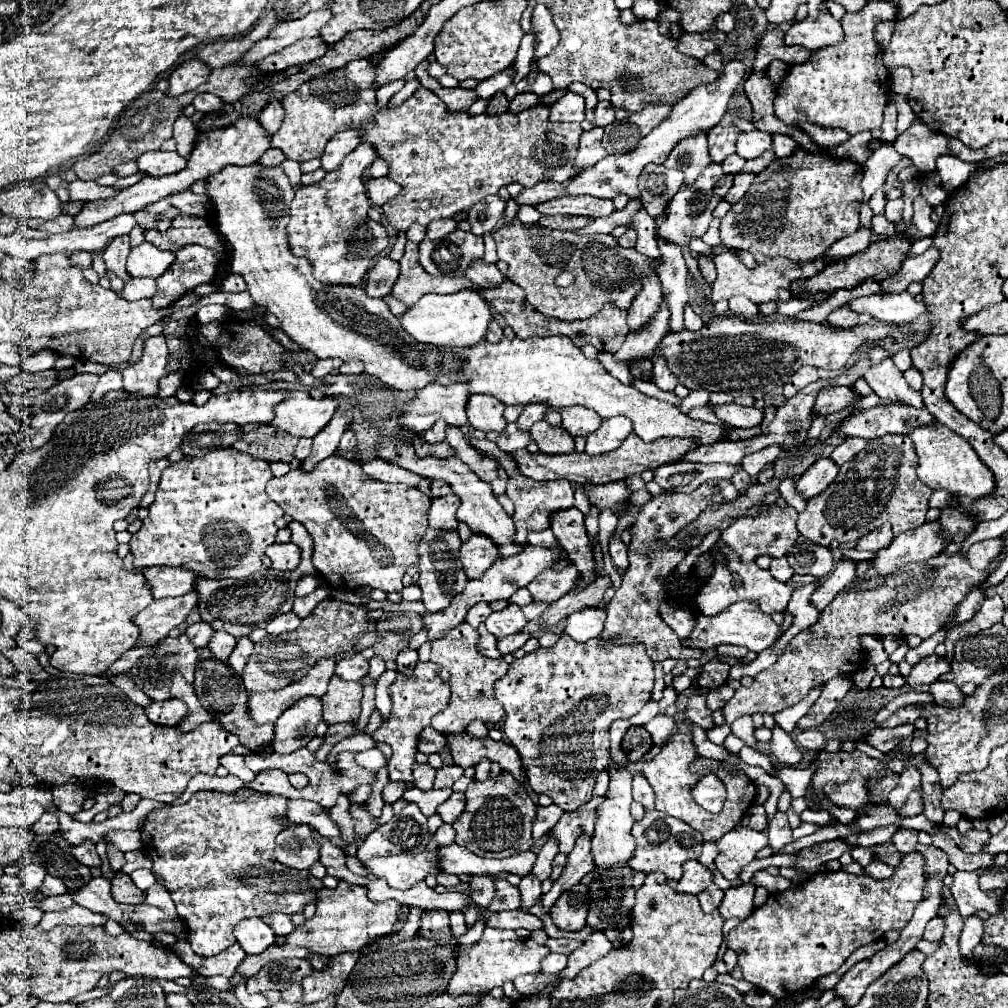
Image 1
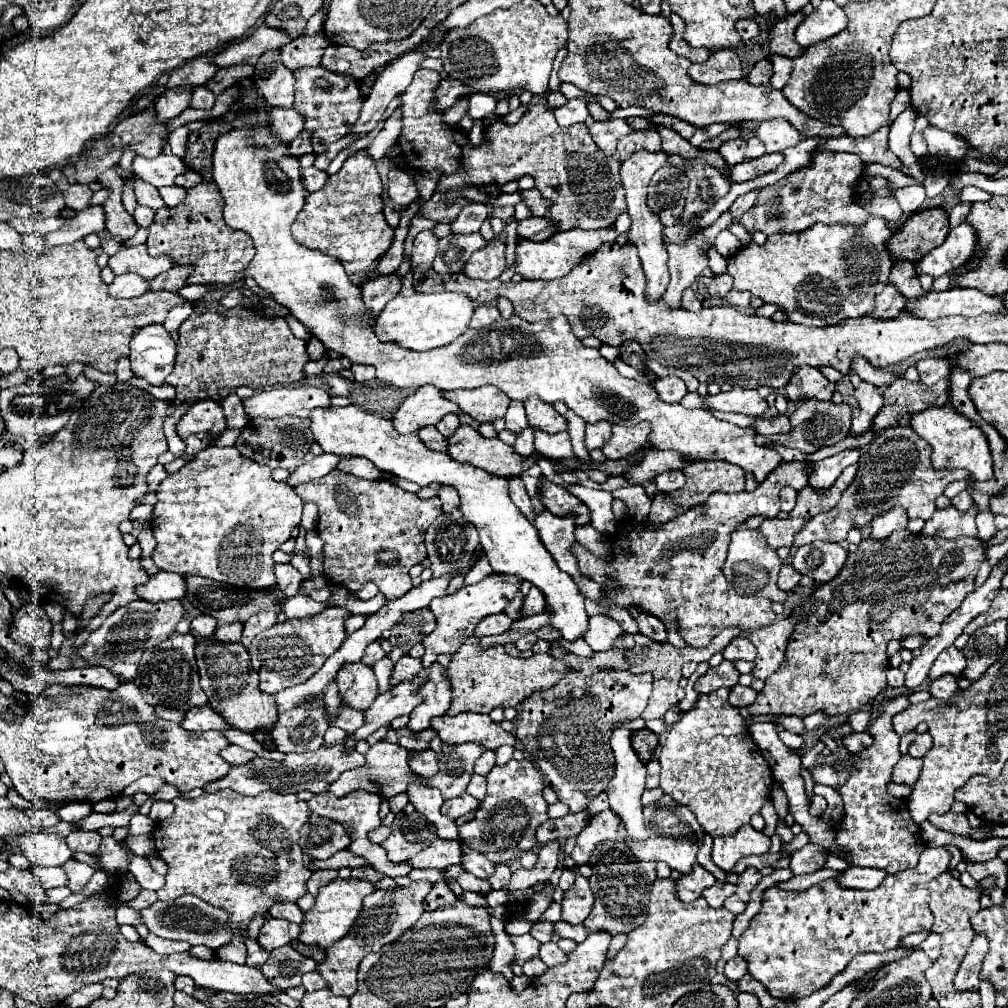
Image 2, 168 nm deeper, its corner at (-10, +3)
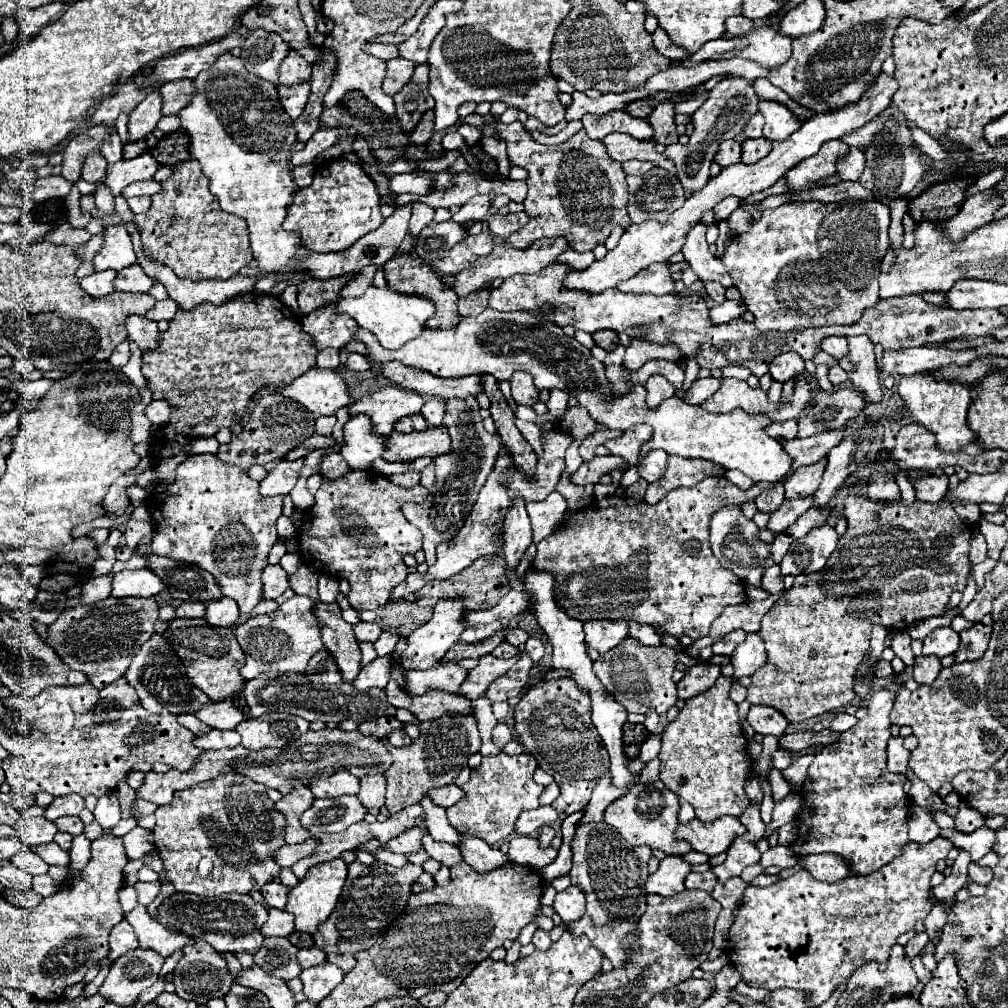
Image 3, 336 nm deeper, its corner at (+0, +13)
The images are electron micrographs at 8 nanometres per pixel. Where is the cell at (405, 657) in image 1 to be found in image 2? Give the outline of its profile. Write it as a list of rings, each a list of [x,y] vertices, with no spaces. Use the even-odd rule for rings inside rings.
[[[403,655],[397,663],[395,663],[395,669],[393,669],[393,675],[391,675],[391,687],[403,683],[403,681],[409,681],[415,677],[415,673],[419,673],[423,669],[421,661],[419,659],[413,659],[409,655]]]

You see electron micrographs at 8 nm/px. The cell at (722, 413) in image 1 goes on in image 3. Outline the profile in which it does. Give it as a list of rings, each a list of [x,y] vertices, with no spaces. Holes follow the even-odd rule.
[[[773,421],[769,427],[765,427],[765,433],[771,435],[773,439],[783,437],[783,439],[793,439],[797,435],[797,421]]]

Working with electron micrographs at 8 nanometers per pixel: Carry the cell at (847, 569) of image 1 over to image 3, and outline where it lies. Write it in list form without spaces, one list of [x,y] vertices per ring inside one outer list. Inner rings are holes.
[[[759,631],[747,633],[747,639],[733,651],[731,663],[735,667],[735,679],[743,675],[753,675],[767,661],[765,643]]]

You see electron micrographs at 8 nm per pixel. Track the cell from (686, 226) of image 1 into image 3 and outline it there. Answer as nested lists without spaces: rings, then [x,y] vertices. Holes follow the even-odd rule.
[[[729,75],[717,87],[713,87],[709,99],[693,113],[695,131],[689,137],[689,143],[687,145],[675,143],[675,145],[665,147],[663,155],[675,163],[677,177],[679,177],[687,195],[705,187],[705,183],[709,181],[709,165],[711,165],[713,155],[719,147],[719,141],[733,139],[735,135],[739,135],[741,129],[745,127],[745,123],[759,111],[757,103],[759,103],[759,99],[757,99],[753,87],[749,87],[749,81],[739,79],[735,75]]]

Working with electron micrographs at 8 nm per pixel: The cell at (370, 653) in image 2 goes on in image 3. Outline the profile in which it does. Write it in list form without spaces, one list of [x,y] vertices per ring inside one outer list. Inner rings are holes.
[[[363,621],[363,623],[359,623],[359,625],[353,627],[353,633],[355,633],[355,639],[357,639],[357,641],[371,641],[371,643],[375,643],[375,641],[379,639],[381,627]]]

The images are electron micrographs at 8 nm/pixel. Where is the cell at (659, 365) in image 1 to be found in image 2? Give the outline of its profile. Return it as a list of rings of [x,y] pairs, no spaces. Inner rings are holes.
[[[661,377],[653,387],[665,403],[679,403],[687,393],[687,387],[679,377]]]

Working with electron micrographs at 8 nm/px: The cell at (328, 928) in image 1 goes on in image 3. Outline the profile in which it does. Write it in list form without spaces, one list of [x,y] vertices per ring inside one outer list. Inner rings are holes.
[[[341,859],[323,863],[323,865],[315,865],[307,871],[305,879],[301,879],[299,885],[289,891],[289,901],[285,907],[285,911],[295,915],[295,931],[311,933],[311,935],[317,931],[317,925],[323,923],[331,915],[333,907],[337,905],[345,879],[347,879],[347,865]]]

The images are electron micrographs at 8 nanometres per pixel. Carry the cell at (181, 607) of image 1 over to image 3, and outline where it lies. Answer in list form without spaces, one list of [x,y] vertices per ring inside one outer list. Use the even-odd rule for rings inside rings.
[[[107,597],[91,605],[75,605],[61,613],[57,623],[47,627],[47,645],[75,671],[89,675],[97,689],[125,675],[137,649],[155,633],[159,603],[155,597]]]

